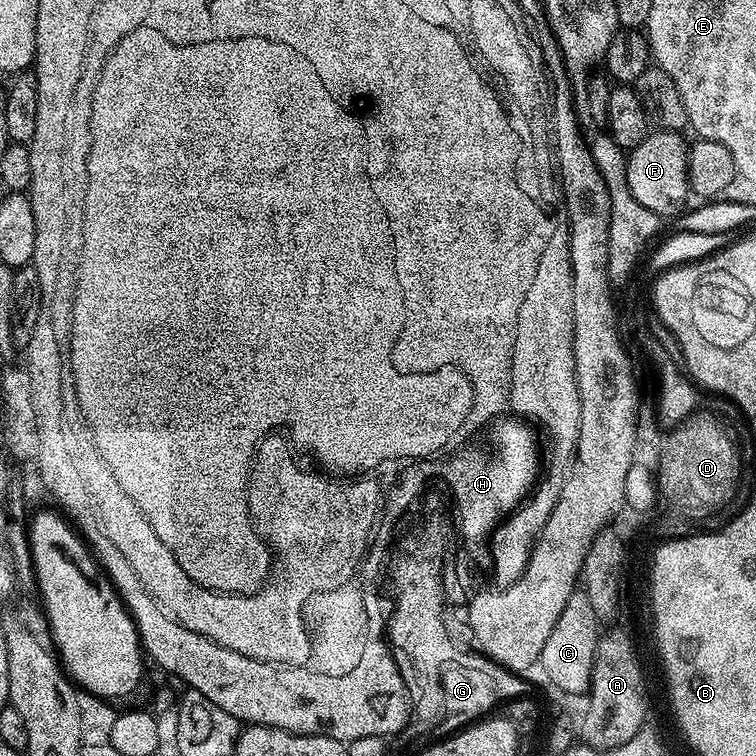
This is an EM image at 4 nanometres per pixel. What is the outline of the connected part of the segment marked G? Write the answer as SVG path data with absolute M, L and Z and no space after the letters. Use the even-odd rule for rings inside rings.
M428 496L428 500L424 500L424 508L420 508L420 524L412 524L412 528L408 528L408 536L404 536L404 540L400 540L400 552L396 552L396 565L398 565L396 581L391 585L396 592L396 609L393 612L391 609L392 621L388 624L388 632L386 631L387 639L396 651L396 664L400 667L400 673L404 675L404 681L410 686L415 685L415 691L417 688L421 692L420 697L417 699L415 697L415 705L425 708L437 706L436 714L434 712L434 732L437 732L437 737L440 738L447 737L449 734L487 717L491 713L488 711L495 704L503 705L515 697L523 697L526 692L523 675L501 668L496 661L489 660L479 651L459 649L451 646L448 640L445 640L444 629L440 627L439 621L439 579L444 575L440 570L440 548L444 544L444 532L448 532L448 520L444 520L444 512L440 512L440 504L436 504L436 500L432 500L432 496ZM430 654L440 654L441 656L441 658L434 659L431 666Z

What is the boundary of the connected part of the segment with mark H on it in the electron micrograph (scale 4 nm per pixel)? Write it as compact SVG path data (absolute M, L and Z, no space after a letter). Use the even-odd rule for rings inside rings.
M509 416L498 421L488 434L488 450L480 450L474 454L452 458L448 464L452 481L455 483L456 493L459 495L458 512L462 529L465 531L470 547L478 548L483 545L482 534L490 532L499 523L500 517L509 515L519 507L535 487L542 470L542 456L538 452L538 440L533 431L535 429L523 419Z

